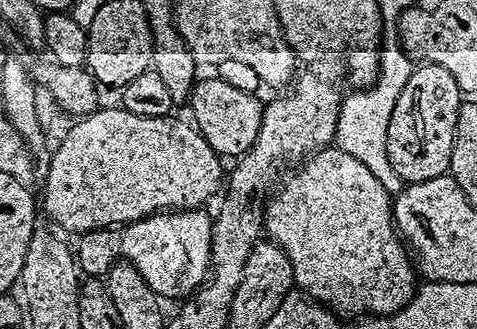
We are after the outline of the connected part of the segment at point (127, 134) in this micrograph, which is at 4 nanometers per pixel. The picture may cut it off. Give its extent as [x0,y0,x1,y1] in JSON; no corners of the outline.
[43,108,222,232]

